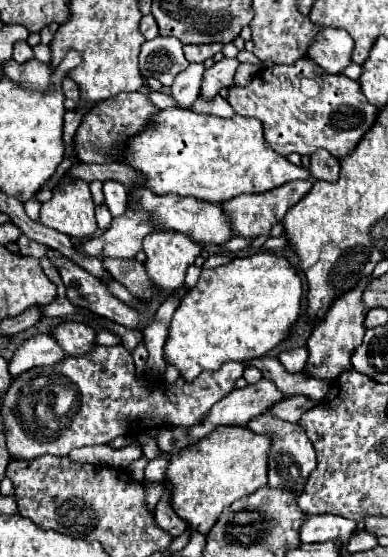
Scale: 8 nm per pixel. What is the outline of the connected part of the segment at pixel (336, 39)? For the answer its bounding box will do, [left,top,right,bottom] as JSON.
[308,28,354,74]

